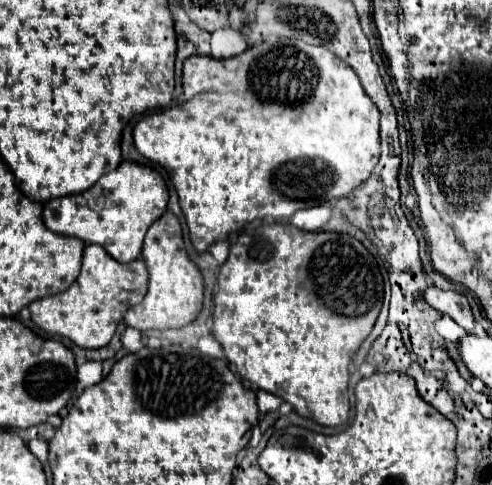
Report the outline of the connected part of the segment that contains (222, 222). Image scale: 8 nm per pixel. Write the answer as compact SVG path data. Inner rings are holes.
M277 40L269 44L251 46L243 54L237 54L227 60L215 60L211 56L191 56L183 62L181 84L183 84L183 94L175 102L171 102L167 108L147 112L135 124L133 144L147 160L161 166L169 174L171 184L177 190L179 206L183 210L185 222L189 226L191 244L197 252L205 252L211 244L219 240L227 240L231 232L239 232L245 224L253 220L261 220L261 218L287 220L301 208L321 206L329 200L347 196L351 190L355 190L359 184L363 184L369 178L375 162L379 160L379 110L373 106L369 96L361 88L355 72L345 62L339 62L323 46L311 46L305 44L303 40Z

